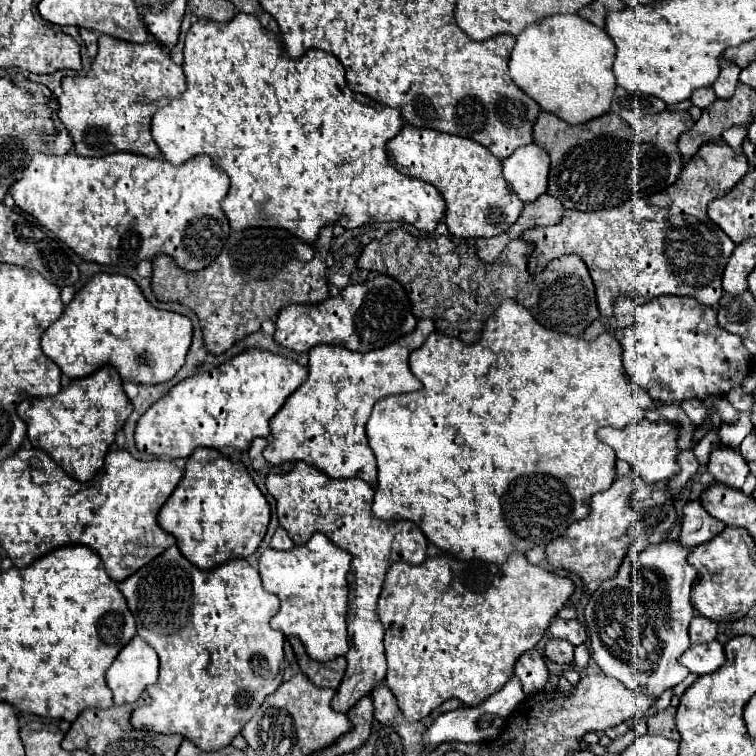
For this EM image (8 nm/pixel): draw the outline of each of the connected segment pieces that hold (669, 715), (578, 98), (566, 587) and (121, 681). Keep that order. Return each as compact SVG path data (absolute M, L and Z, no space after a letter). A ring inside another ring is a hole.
M665 708L663 712L659 712L657 716L651 716L647 720L647 726L649 726L649 734L659 734L659 736L665 736L665 738L673 738L673 740L679 740L679 732L675 728L675 708Z
M555 14L529 24L517 36L517 42L509 60L509 76L543 110L553 112L555 116L559 116L561 120L569 124L585 124L609 112L613 92L617 88L615 74L611 70L613 60L615 60L615 44L603 28L591 24L589 20L583 20L577 14Z
M513 552L501 566L475 560L461 562L447 554L427 558L419 566L395 562L387 570L375 612L385 628L385 684L397 698L403 716L417 722L449 698L457 698L465 706L483 704L513 676L517 658L543 638L549 622L565 606L573 590L575 584L569 578L529 564L525 554L519 552Z
M135 636L107 670L107 686L113 690L115 704L135 702L149 684L157 682L159 658L155 650Z

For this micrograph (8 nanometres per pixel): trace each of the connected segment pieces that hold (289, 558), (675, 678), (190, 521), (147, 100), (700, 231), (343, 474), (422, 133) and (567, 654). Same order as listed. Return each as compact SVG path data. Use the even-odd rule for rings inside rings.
M319 532L313 534L305 546L295 546L287 552L267 548L259 558L259 574L261 574L265 590L269 590L271 594L275 594L281 600L281 610L277 616L273 616L271 628L281 630L285 636L299 636L307 654L317 662L335 660L335 658L347 654L347 650L349 650L347 624L345 624L347 594L349 594L349 586L347 586L349 566L351 566L349 552L337 548L335 544L331 544L331 540L325 534L319 534Z
M669 538L645 548L637 560L625 556L615 578L605 580L585 606L585 626L591 638L593 660L605 676L619 680L637 694L657 698L689 674L677 662L691 646L687 632L693 618L689 590L697 570L687 562L689 550L679 540Z
M197 448L189 458L181 484L157 514L161 528L175 536L175 544L191 564L213 570L229 560L251 556L269 526L269 502L255 486L241 462L231 462L211 448Z
M99 36L99 52L91 64L87 76L63 78L61 82L63 94L59 96L59 120L69 130L69 136L75 144L75 154L81 156L105 156L113 152L133 152L143 154L147 158L157 158L161 152L151 136L151 118L153 114L169 104L173 98L185 92L185 74L183 68L177 66L171 56L163 50L163 46L155 40L145 44L131 44L111 36Z
M725 142L703 144L699 152L683 164L677 184L661 192L661 196L657 192L657 196L645 200L629 200L623 206L597 212L565 210L559 224L525 230L521 240L535 246L527 270L539 274L553 258L577 254L583 258L595 282L599 312L609 318L611 298L617 298L617 292L639 294L643 298L665 294L687 296L705 306L713 306L721 298L725 262L735 244L707 216L707 204L727 194L747 170L745 154L737 154Z
M419 320L415 332L409 332L409 336L365 354L325 344L311 348L307 366L309 378L271 418L269 446L263 450L265 460L273 466L287 460L303 460L317 466L329 478L361 478L375 488L377 466L367 442L365 424L377 400L423 388L409 370L409 354L419 348L433 330L435 324L431 324L431 320Z
M403 126L401 132L387 142L387 154L401 174L425 180L441 192L447 204L445 224L457 238L497 236L509 230L523 210L523 202L503 178L501 160L475 140L433 129Z
M551 638L545 644L545 658L555 664L573 664L573 646L567 640Z

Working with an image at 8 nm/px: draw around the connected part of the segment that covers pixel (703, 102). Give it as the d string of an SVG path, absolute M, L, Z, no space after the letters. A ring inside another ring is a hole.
M701 88L701 90L697 90L697 92L691 96L691 104L693 104L693 106L699 106L699 108L707 108L715 98L717 98L717 96L715 96L713 88Z

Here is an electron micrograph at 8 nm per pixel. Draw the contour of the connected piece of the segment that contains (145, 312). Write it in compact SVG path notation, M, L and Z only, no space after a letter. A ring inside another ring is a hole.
M95 274L75 294L61 318L45 330L41 348L71 380L93 374L93 368L113 366L123 382L161 384L171 380L185 364L191 334L187 316L153 308L129 276Z

